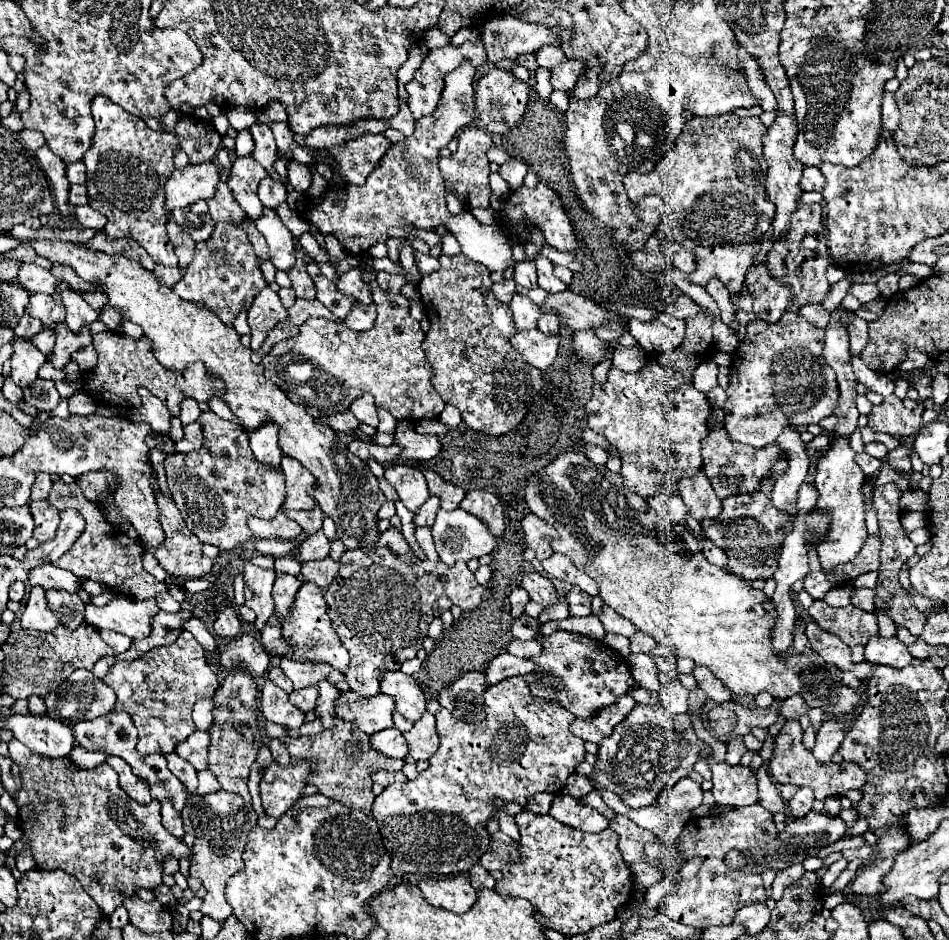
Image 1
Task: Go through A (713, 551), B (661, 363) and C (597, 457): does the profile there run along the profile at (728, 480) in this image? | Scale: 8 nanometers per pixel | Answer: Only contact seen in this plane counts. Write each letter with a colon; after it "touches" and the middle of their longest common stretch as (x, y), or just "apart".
A: apart
B: touches (700, 452)
C: apart

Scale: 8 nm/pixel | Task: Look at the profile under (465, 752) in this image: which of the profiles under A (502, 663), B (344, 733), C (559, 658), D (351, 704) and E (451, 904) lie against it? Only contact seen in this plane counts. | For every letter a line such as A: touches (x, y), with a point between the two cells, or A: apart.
A: touches (505, 678)
B: touches (372, 805)
C: touches (548, 698)
D: apart
E: touches (448, 875)

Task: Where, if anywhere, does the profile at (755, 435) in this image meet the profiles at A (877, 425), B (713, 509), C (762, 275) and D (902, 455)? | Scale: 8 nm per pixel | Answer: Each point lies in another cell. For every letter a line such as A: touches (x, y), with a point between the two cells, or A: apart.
A: apart
B: apart
C: touches (770, 321)
D: apart

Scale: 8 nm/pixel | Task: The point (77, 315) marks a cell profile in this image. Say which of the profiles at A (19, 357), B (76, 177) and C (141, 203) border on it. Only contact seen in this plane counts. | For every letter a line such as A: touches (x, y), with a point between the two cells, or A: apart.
A: apart
B: apart
C: apart

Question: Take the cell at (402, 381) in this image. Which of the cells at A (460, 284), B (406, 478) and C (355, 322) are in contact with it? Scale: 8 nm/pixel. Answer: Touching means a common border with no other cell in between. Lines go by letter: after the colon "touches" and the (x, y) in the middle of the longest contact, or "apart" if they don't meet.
A: touches (432, 372)
B: apart
C: touches (370, 327)

